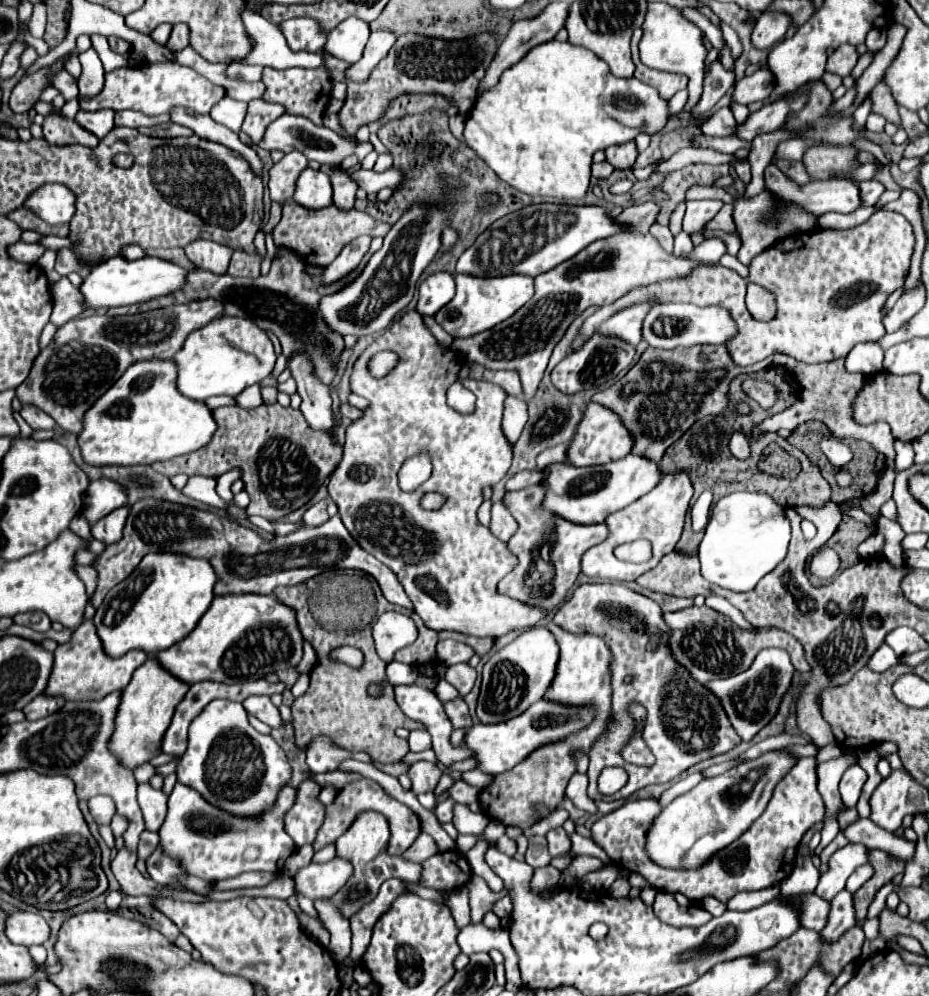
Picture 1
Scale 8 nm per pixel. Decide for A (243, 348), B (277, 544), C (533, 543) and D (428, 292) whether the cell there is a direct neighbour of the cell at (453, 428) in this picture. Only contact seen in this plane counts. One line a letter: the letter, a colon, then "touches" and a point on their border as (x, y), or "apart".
A: apart
B: touches (377, 559)
C: touches (507, 574)
D: touches (419, 312)

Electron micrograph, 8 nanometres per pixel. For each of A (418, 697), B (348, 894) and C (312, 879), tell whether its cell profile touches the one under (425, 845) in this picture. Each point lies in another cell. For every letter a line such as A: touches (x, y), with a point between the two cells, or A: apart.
A: apart
B: touches (410, 860)
C: apart

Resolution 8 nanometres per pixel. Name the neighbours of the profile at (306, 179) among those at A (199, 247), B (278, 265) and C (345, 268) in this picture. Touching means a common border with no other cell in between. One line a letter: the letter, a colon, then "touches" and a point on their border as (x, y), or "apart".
A: apart
B: apart
C: apart

